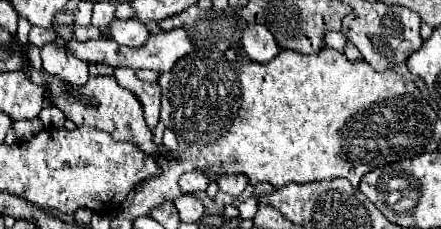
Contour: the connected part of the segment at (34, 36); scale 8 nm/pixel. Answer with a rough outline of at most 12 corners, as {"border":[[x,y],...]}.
{"border":[[31,26],[29,42],[41,48],[53,40],[55,30]]}

